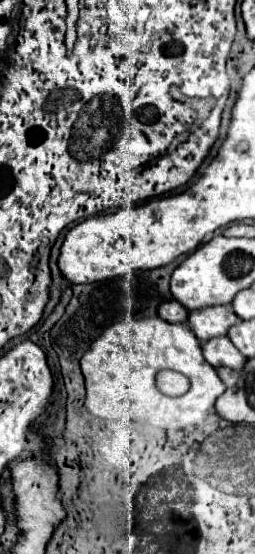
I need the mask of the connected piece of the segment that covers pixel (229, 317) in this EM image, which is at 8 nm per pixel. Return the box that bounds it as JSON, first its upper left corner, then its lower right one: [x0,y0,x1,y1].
[187,306,239,342]

